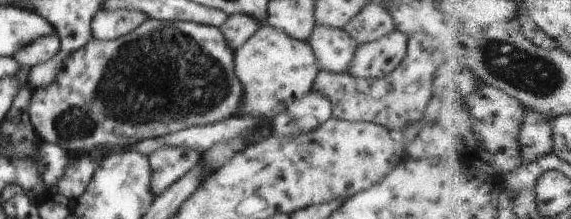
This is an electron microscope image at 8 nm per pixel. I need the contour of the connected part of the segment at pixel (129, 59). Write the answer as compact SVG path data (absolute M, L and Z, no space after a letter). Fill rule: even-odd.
M148 17L134 32L109 41L93 38L84 48L68 56L62 64L62 70L58 70L56 74L55 84L33 90L28 112L39 140L61 144L62 148L70 152L70 166L66 168L63 178L58 180L55 191L75 203L84 194L93 172L104 160L92 160L88 156L92 148L132 146L146 138L158 138L192 126L216 124L240 117L240 98L242 88L232 70L232 50L226 48L220 30L194 22L170 22Z

